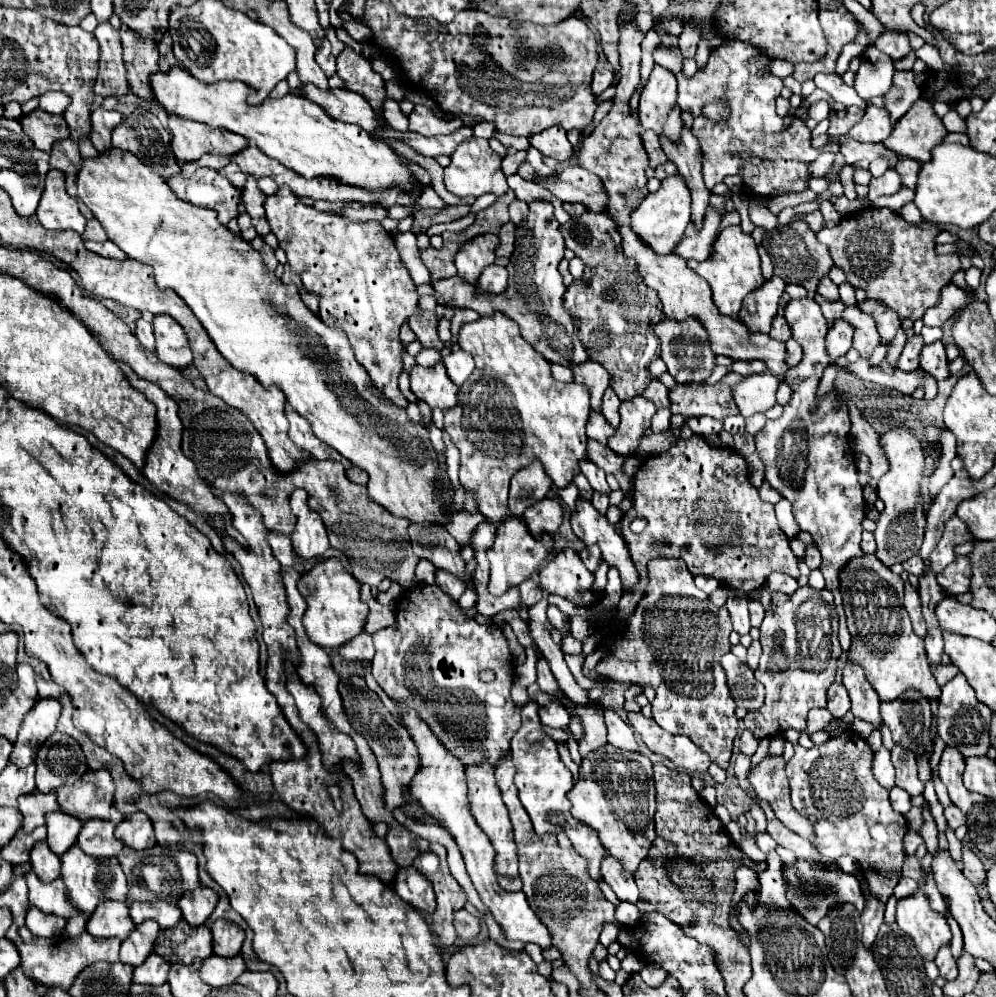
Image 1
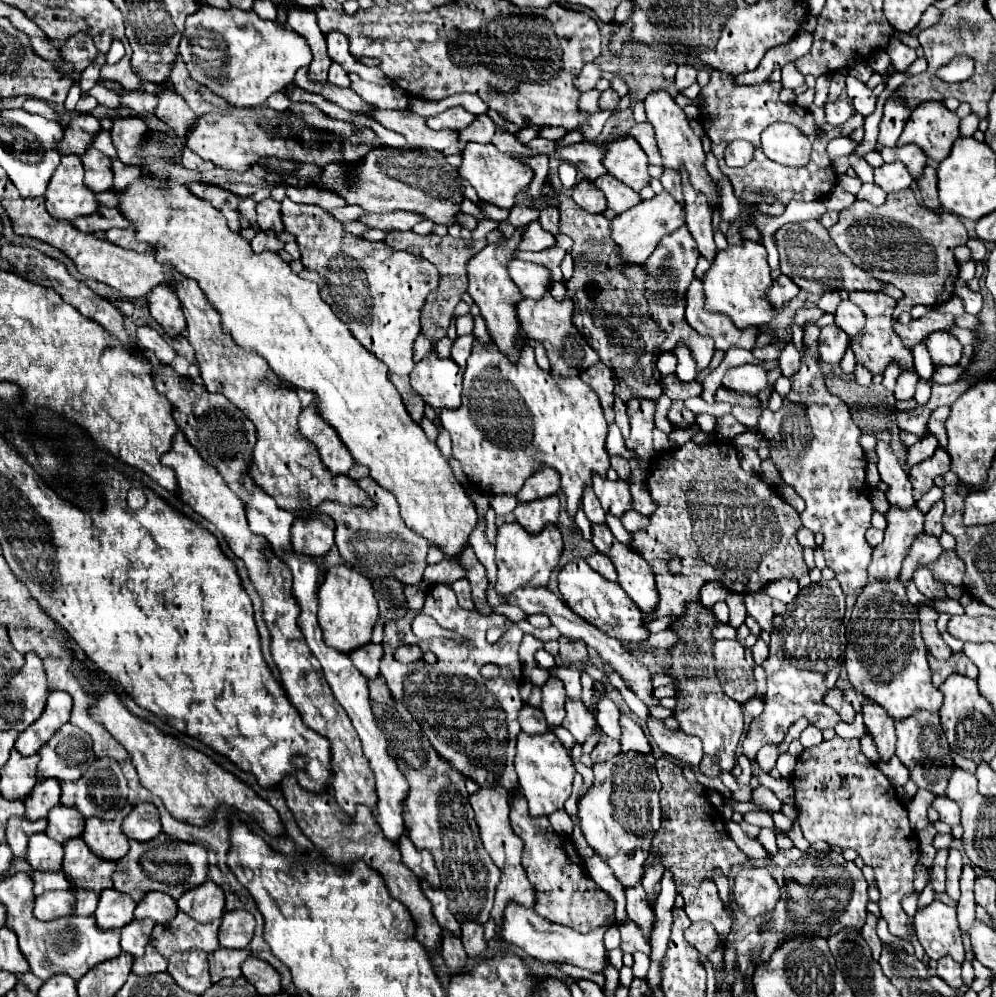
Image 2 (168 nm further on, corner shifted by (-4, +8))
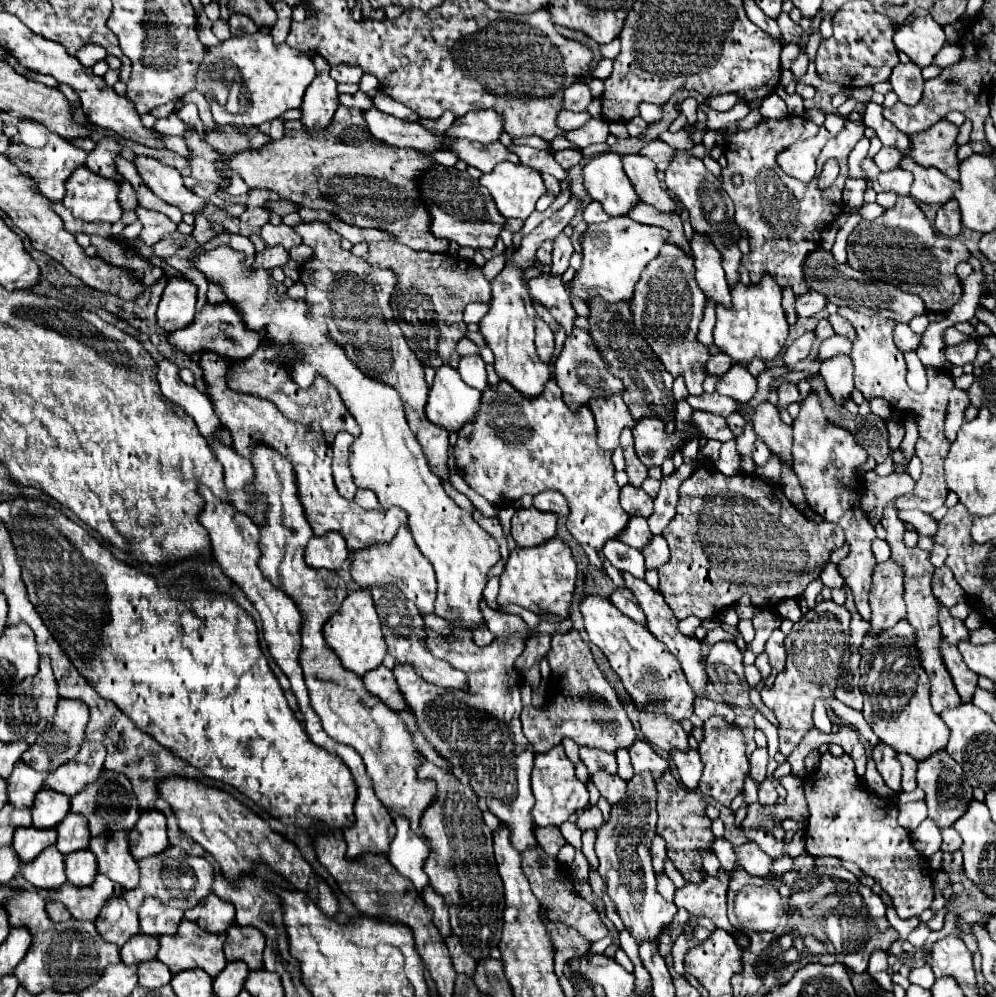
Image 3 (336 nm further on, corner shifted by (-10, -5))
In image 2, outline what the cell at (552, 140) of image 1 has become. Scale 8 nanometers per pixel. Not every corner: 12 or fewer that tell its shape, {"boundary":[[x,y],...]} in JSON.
{"boundary":[[560,144],[556,154],[588,180],[606,174],[598,144]]}

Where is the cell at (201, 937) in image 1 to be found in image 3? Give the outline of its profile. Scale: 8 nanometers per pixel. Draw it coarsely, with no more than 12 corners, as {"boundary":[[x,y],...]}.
{"boundary":[[182,921],[160,937],[158,961],[172,975],[226,967],[224,939]]}

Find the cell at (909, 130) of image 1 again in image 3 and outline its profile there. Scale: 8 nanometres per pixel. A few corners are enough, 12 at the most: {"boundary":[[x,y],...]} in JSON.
{"boundary":[[946,119],[910,135],[912,159],[958,181],[956,133]]}

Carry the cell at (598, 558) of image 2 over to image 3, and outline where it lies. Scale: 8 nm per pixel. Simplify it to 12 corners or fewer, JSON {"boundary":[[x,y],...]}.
{"boundary":[[628,589],[612,593],[614,603],[622,613],[636,623],[646,625],[646,615],[636,597]]}

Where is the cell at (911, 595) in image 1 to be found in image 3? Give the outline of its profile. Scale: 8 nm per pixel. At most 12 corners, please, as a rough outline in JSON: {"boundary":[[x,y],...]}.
{"boundary":[[942,643],[944,663],[962,701],[972,703],[978,675],[958,647]]}

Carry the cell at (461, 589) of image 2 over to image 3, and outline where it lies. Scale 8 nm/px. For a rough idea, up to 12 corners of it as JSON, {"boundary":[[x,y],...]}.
{"boundary":[[486,627],[472,633],[478,647],[490,645],[494,637]]}

